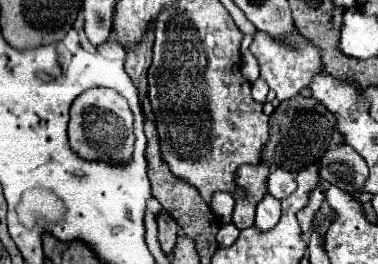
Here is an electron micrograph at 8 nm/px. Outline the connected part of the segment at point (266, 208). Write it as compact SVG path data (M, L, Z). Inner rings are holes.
M269 192L263 196L263 200L257 204L257 216L255 216L255 228L261 232L269 232L279 222L281 216L281 202L273 198Z

